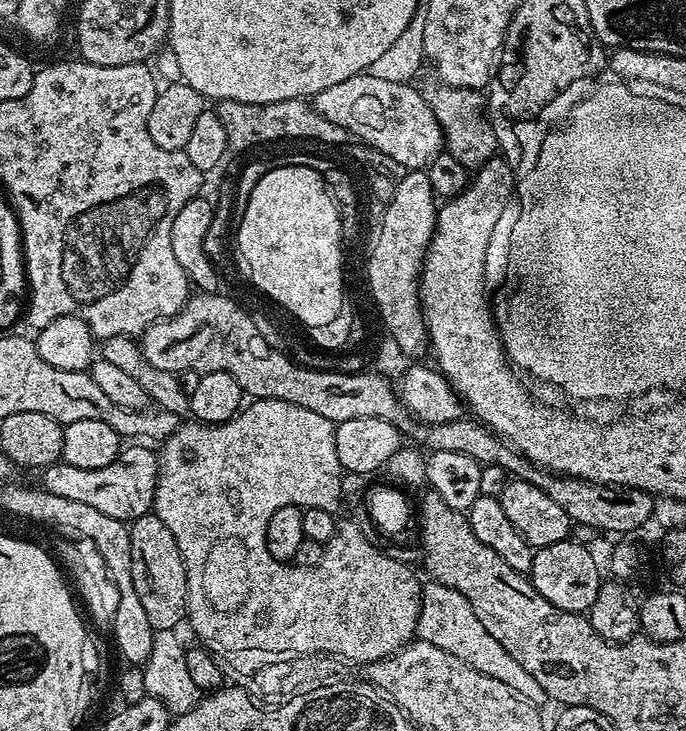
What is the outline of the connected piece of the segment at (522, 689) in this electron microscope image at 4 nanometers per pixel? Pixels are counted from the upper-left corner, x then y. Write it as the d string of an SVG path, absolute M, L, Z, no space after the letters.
M428 582L423 585L420 593L420 613L418 614L418 626L416 636L419 639L438 646L438 650L446 650L446 654L454 654L462 662L466 662L474 670L482 674L490 674L490 678L498 678L498 682L506 682L510 690L514 690L524 700L537 706L545 703L546 697L542 686L498 642L494 642L493 636L486 631L486 626L478 622L478 614L458 594L458 590L450 590L450 586L442 586L435 582Z

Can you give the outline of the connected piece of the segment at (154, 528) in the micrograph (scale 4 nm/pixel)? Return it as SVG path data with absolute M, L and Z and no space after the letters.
M155 514L131 521L128 533L130 574L134 578L134 590L138 590L138 602L142 602L153 630L175 629L176 623L180 619L183 621L188 611L188 583L178 542L174 542L174 534L166 530L166 522L162 522Z

